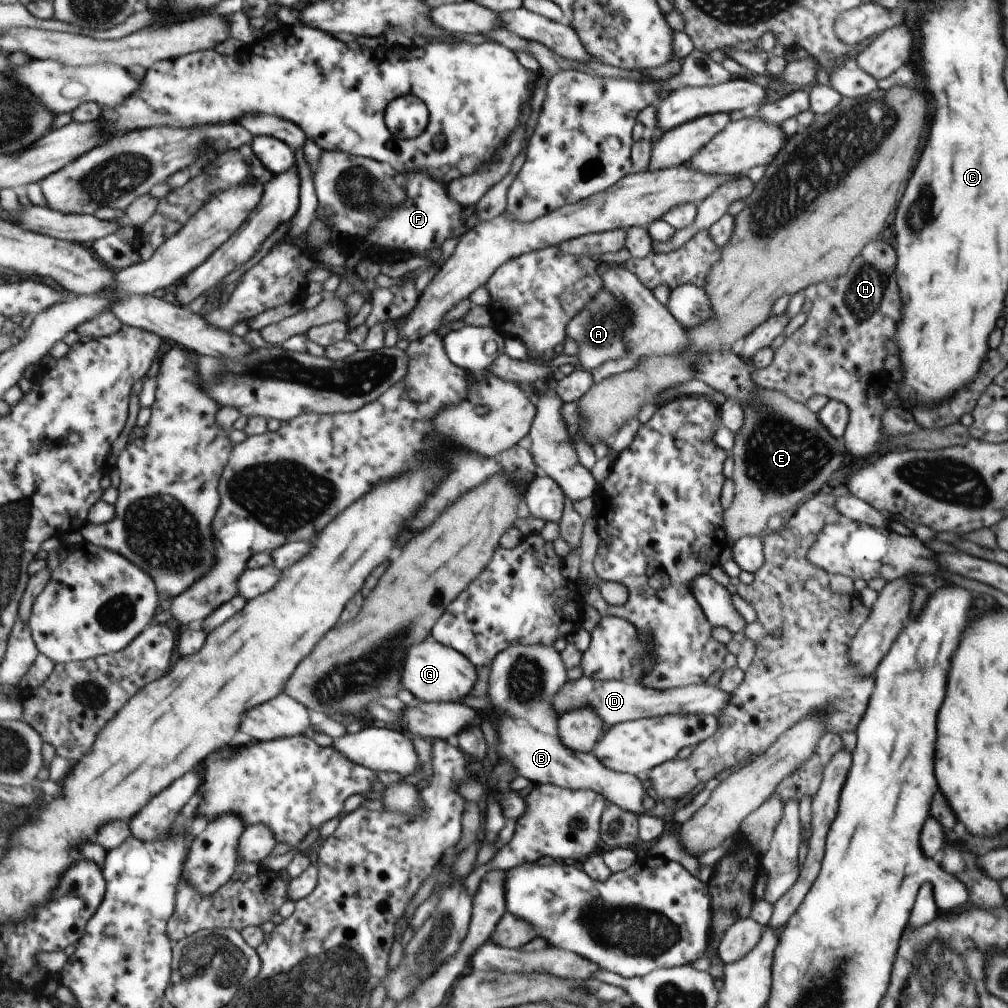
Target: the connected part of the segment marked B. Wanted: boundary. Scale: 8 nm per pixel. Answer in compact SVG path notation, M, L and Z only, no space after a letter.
M512 644L505 651L499 651L490 666L486 689L487 699L489 707L493 709L493 706L497 706L501 710L501 712L496 713L500 716L500 722L503 722L503 726L497 730L499 742L496 745L496 754L499 756L498 759L509 761L511 766L516 768L516 776L521 775L528 778L533 786L549 783L564 789L589 789L596 793L602 793L609 803L641 816L644 789L635 775L612 771L600 760L596 760L591 752L575 752L562 744L557 732L557 718L559 717L554 715L550 700L553 695L558 694L568 676L565 676L565 667L560 653L553 645L523 646Z

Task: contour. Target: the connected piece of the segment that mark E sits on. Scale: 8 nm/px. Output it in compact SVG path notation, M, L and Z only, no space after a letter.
M761 387L756 389L758 398L742 408L743 426L734 434L734 443L730 450L734 493L731 504L723 511L723 528L726 534L723 545L729 548L744 536L761 538L769 516L780 514L785 518L787 510L791 512L795 504L817 492L819 486L829 478L831 472L839 468L841 460L845 458L846 450L842 439L832 437L818 421L816 413L809 411L804 404L792 401L785 393Z

